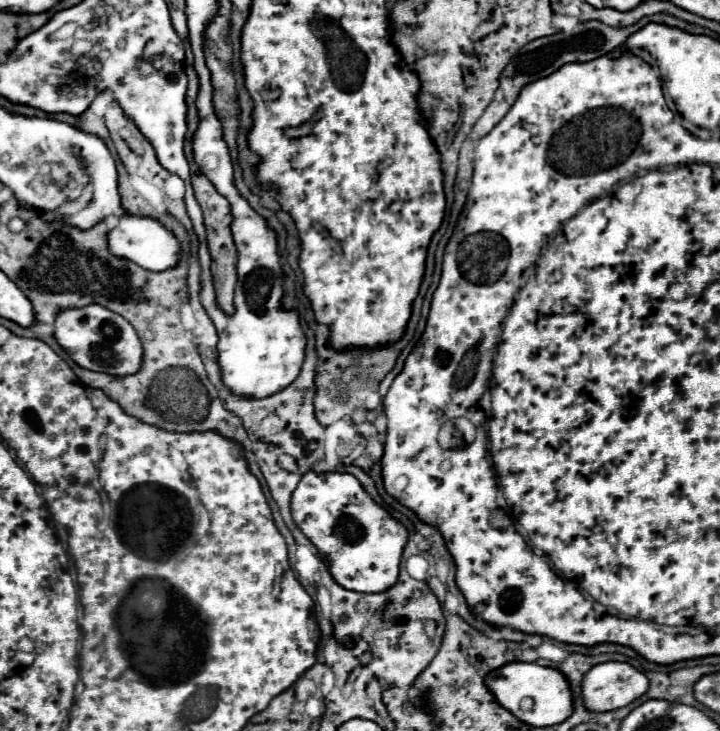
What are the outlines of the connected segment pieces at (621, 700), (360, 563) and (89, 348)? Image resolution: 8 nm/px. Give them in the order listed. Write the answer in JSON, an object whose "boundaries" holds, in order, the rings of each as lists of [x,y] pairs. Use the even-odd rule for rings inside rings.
{"boundaries":[[[[629,663],[595,665],[583,679],[583,699],[589,711],[613,711],[641,697],[649,679]]],[[[307,471],[291,499],[297,527],[325,557],[333,579],[351,591],[383,593],[397,583],[407,529],[377,505],[351,473]]],[[[101,305],[61,311],[55,321],[55,339],[79,367],[89,371],[103,371],[115,377],[125,377],[137,373],[143,363],[143,345],[133,325],[119,313]]]]}

